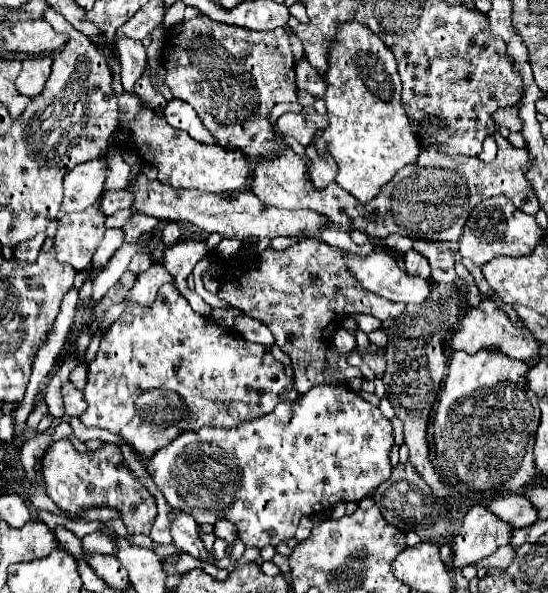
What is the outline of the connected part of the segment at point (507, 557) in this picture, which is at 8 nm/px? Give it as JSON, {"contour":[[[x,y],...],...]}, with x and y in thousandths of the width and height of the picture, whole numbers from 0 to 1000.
{"contour":[[[918,919],[914,926],[907,926],[900,936],[892,939],[881,939],[878,946],[870,946],[870,960],[874,956],[885,956],[885,960],[896,960],[896,956],[907,956],[907,960],[925,960],[940,943],[940,922],[936,919]]]}

